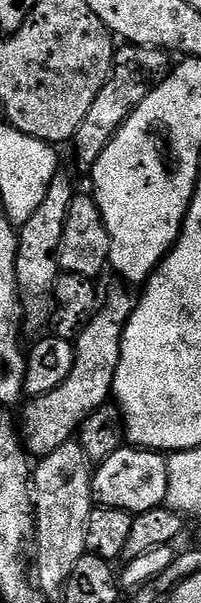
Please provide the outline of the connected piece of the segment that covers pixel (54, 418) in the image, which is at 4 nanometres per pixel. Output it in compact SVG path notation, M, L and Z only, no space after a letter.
M115 283L103 290L96 314L80 332L74 342L76 354L72 374L54 391L41 397L31 398L23 406L24 418L19 418L18 429L22 434L25 450L33 458L39 459L58 451L65 443L73 440L84 428L86 419L94 415L102 406L109 404L113 396L114 377L118 375L118 361L122 359L122 335L134 308L134 297L123 284Z

